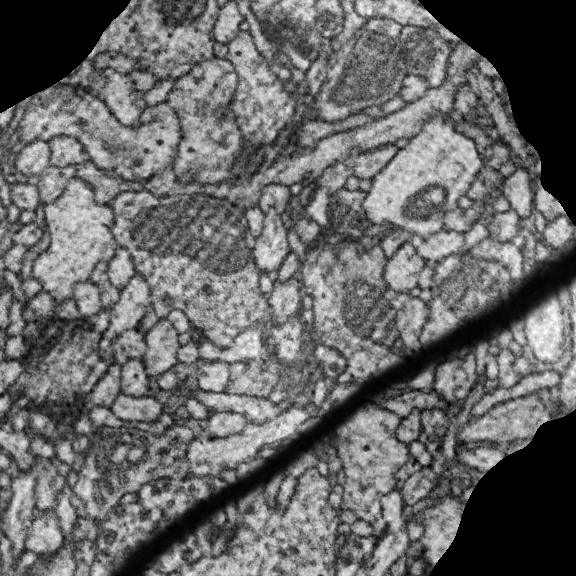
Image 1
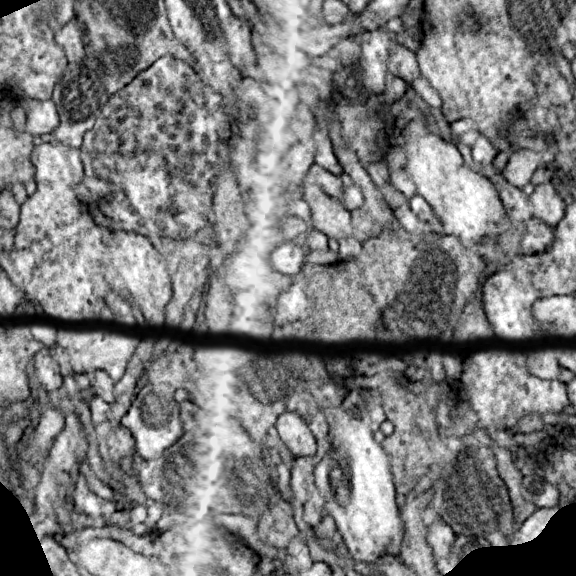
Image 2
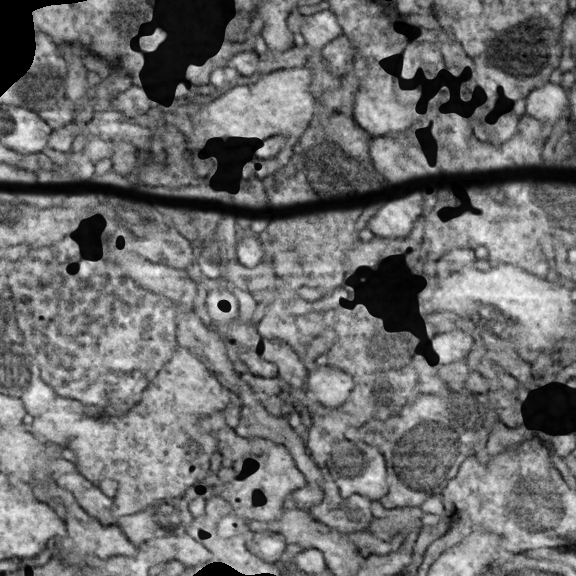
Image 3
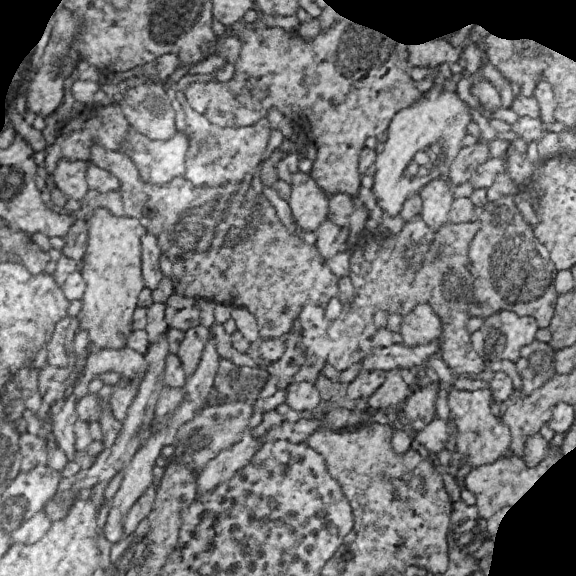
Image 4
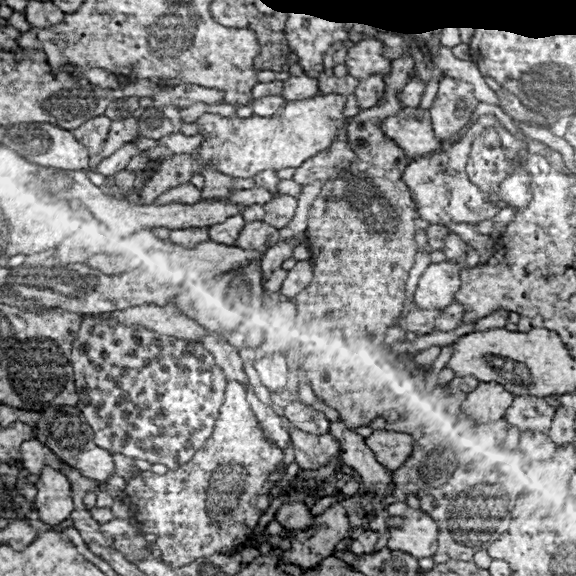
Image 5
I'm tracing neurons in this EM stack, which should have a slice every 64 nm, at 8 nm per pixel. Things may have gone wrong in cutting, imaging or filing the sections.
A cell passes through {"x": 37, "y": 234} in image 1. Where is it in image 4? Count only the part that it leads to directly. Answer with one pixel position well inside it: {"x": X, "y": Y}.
{"x": 65, "y": 267}

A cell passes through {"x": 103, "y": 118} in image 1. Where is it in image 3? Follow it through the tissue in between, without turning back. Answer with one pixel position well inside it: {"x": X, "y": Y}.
{"x": 369, "y": 19}

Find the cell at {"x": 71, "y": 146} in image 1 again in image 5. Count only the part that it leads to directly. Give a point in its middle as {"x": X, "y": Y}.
{"x": 371, "y": 92}

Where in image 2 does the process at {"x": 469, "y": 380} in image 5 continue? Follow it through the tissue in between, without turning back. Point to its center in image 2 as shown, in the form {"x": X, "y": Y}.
{"x": 318, "y": 424}

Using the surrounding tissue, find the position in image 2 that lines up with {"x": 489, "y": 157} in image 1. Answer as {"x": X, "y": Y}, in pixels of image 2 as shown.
{"x": 355, "y": 568}

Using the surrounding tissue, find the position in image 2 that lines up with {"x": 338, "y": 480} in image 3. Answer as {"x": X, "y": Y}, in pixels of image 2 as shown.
{"x": 134, "y": 407}

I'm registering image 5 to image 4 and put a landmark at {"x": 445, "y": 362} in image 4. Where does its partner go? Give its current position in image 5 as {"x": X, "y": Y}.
{"x": 361, "y": 485}

